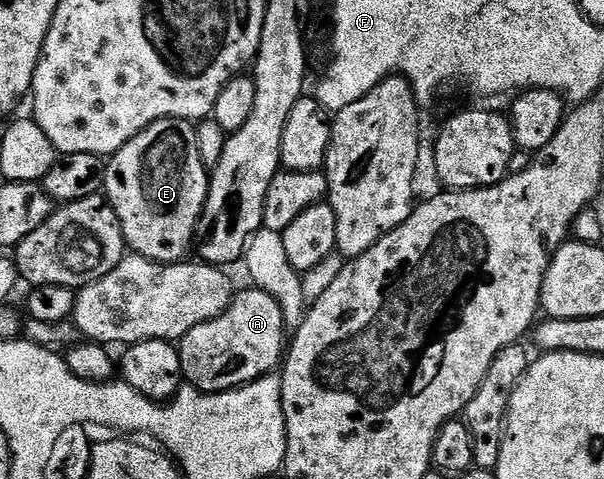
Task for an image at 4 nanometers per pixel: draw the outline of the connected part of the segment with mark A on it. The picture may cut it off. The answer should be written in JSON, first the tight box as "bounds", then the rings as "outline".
{"bounds":[179,286,286,392],"outline":[[[248,286],[245,292],[237,291],[232,303],[221,316],[194,326],[179,340],[180,371],[183,379],[200,392],[228,392],[231,388],[250,384],[262,376],[275,373],[286,356],[284,312],[280,307],[281,301],[255,286]]]}

